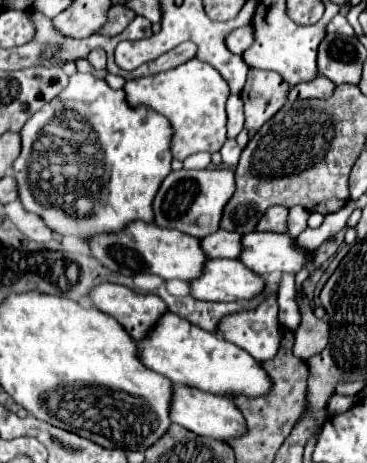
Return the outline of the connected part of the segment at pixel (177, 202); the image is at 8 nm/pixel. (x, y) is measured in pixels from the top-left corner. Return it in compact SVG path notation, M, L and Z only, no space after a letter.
M210 167L202 171L172 171L160 185L156 199L152 203L154 223L158 227L178 229L192 237L206 237L208 233L218 231L222 209L228 199L234 195L234 171L228 167Z

